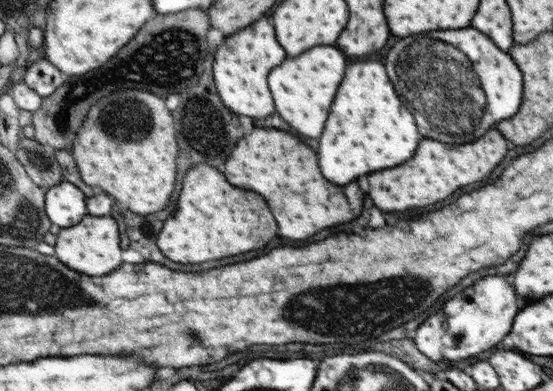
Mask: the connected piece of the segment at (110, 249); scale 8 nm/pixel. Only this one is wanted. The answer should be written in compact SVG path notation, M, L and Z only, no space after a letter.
M85 217L85 225L61 229L55 245L55 257L61 257L69 269L85 275L107 275L121 265L119 225L113 217Z

